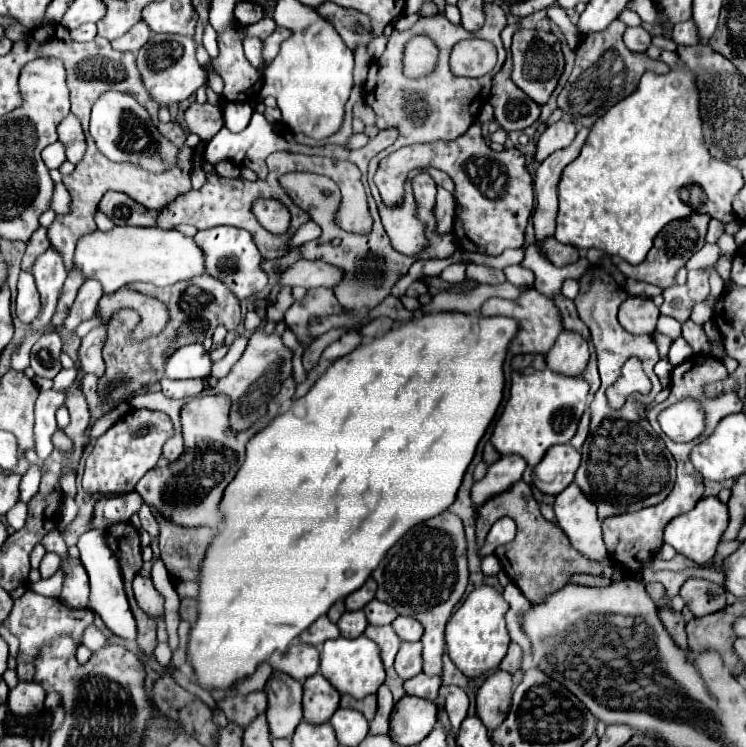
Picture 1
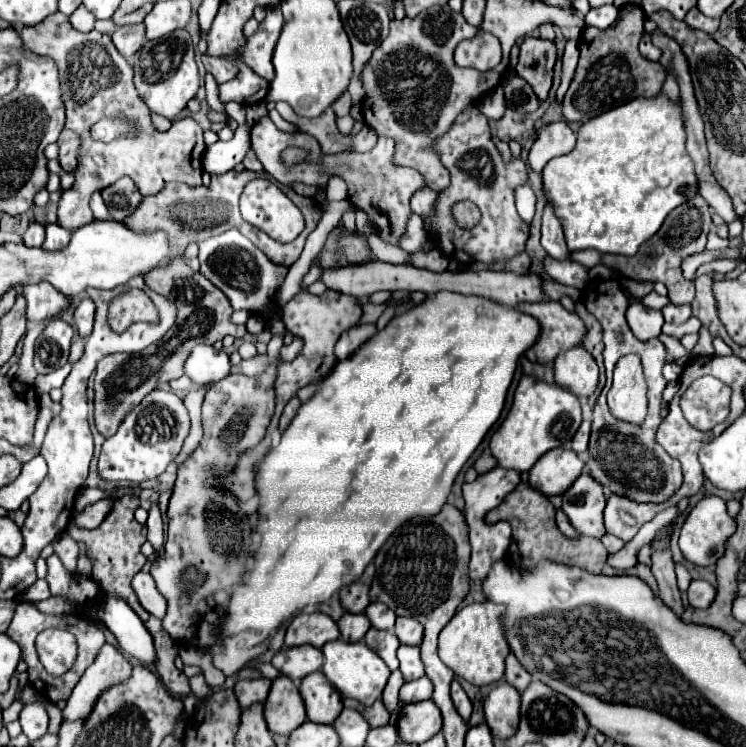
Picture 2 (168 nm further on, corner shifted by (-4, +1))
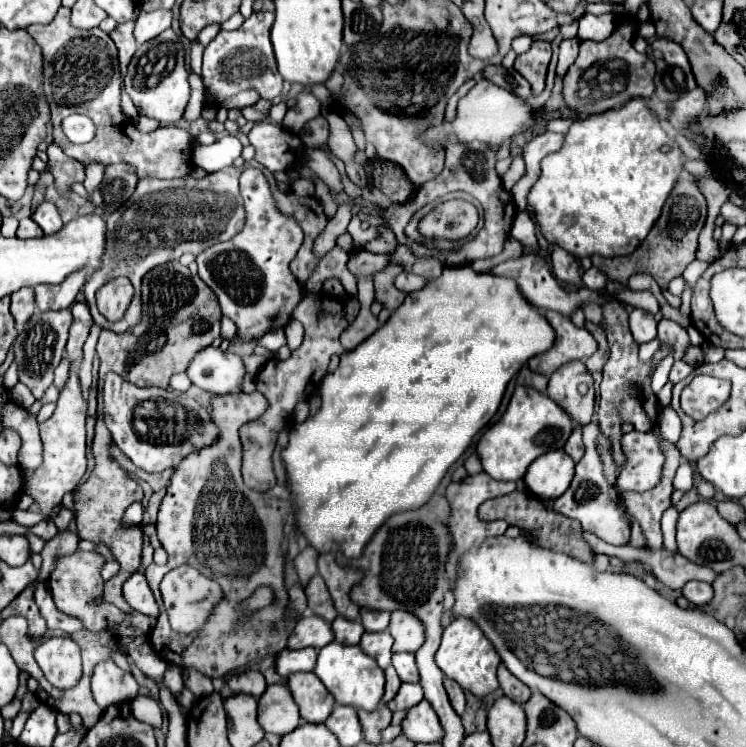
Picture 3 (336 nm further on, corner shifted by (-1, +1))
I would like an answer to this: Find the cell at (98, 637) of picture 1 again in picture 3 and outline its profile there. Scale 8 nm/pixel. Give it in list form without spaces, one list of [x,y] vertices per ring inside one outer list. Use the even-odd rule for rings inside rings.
[[[111,659],[101,661],[91,677],[91,693],[95,703],[101,709],[107,709],[107,705],[115,705],[119,701],[131,701],[137,695],[137,681],[131,673],[117,667]]]

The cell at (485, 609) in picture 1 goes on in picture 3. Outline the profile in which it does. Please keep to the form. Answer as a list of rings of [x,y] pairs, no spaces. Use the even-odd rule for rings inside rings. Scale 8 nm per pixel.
[[[457,617],[449,623],[449,627],[445,627],[435,661],[449,679],[457,681],[465,691],[471,691],[477,697],[485,697],[499,687],[497,665],[501,663],[501,657],[491,641],[485,637],[485,633],[479,629],[479,625],[469,617]]]

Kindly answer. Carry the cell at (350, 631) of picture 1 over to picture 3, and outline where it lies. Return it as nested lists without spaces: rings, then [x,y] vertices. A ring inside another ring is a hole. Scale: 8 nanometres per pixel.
[[[337,617],[331,623],[331,627],[333,627],[333,633],[335,633],[335,641],[343,643],[343,645],[357,645],[361,635],[365,633],[359,619],[351,621],[351,619],[345,619],[345,617]]]

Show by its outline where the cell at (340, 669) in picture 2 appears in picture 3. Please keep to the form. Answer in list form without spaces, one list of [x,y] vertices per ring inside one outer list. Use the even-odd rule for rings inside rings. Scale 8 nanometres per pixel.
[[[331,641],[319,651],[319,659],[315,665],[315,675],[321,679],[321,683],[333,693],[337,703],[351,705],[355,709],[373,711],[377,709],[381,697],[383,697],[383,685],[385,685],[385,673],[383,669],[373,661],[373,657],[365,655],[359,645],[339,645],[337,641]]]

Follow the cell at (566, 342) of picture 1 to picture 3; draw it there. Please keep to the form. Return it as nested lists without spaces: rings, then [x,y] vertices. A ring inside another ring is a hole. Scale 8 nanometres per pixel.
[[[581,361],[561,365],[549,379],[549,397],[559,403],[573,421],[585,425],[591,421],[595,409],[593,377]]]

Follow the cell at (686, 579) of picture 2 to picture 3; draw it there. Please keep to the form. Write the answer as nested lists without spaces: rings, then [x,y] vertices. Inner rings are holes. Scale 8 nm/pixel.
[[[671,505],[661,519],[661,529],[663,529],[663,539],[665,539],[665,547],[671,553],[677,553],[677,541],[675,541],[675,525],[677,525],[677,511],[675,505]]]

